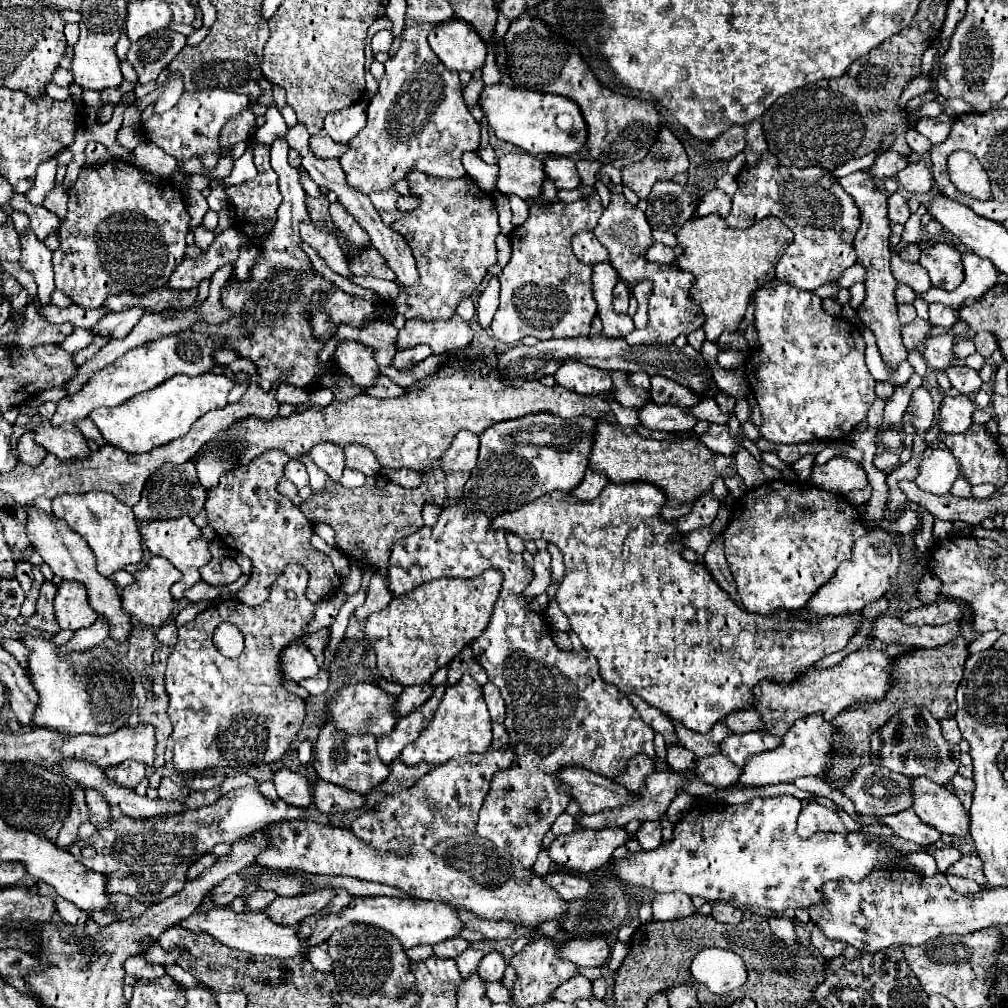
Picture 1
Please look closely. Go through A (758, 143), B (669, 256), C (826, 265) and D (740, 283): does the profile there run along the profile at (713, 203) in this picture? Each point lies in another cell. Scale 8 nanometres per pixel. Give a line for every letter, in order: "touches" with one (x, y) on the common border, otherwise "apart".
A: apart
B: apart
C: touches (730, 207)
D: touches (711, 213)

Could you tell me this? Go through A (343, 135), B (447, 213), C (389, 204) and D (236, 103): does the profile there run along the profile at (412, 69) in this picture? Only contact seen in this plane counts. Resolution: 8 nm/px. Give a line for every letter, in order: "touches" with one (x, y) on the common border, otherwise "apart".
A: touches (363, 126)
B: touches (433, 176)
C: touches (380, 190)
D: apart

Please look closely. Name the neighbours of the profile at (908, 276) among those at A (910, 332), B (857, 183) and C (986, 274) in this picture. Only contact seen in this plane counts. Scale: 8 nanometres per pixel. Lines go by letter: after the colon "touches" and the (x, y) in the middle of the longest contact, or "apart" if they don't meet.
A: apart
B: touches (890, 268)
C: touches (924, 292)

